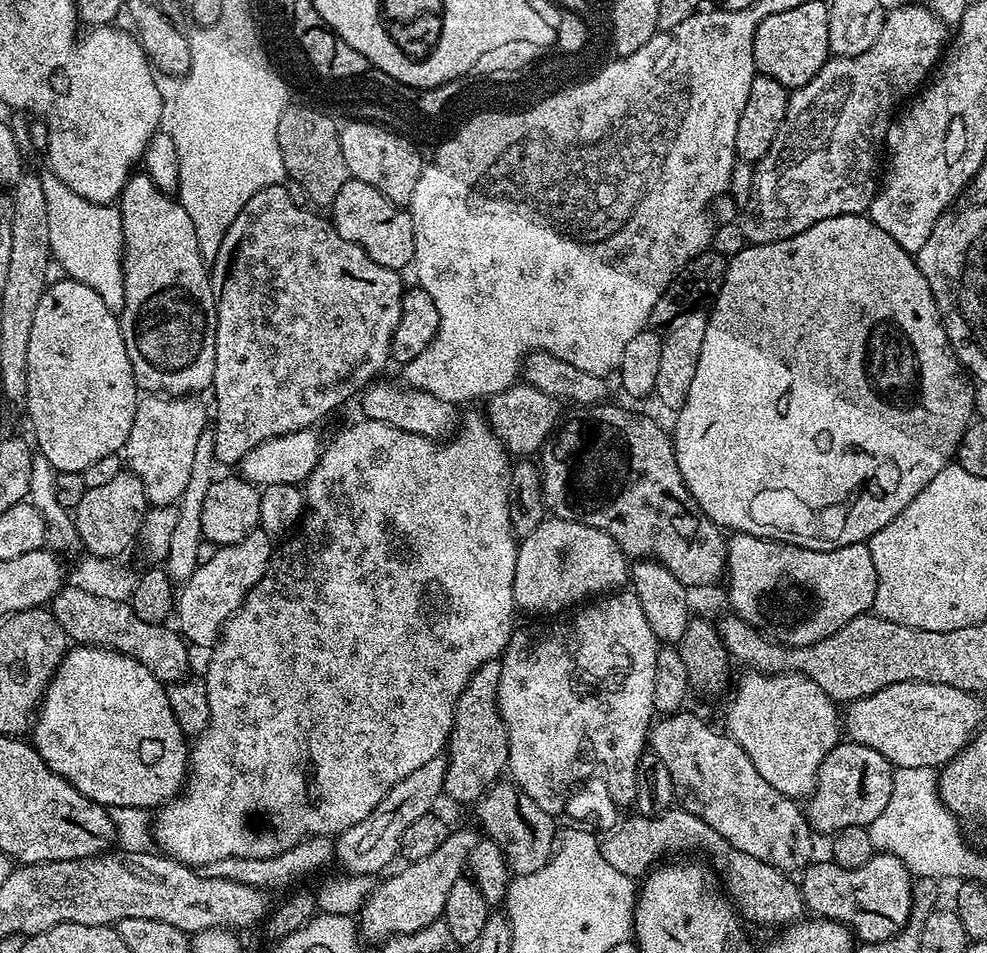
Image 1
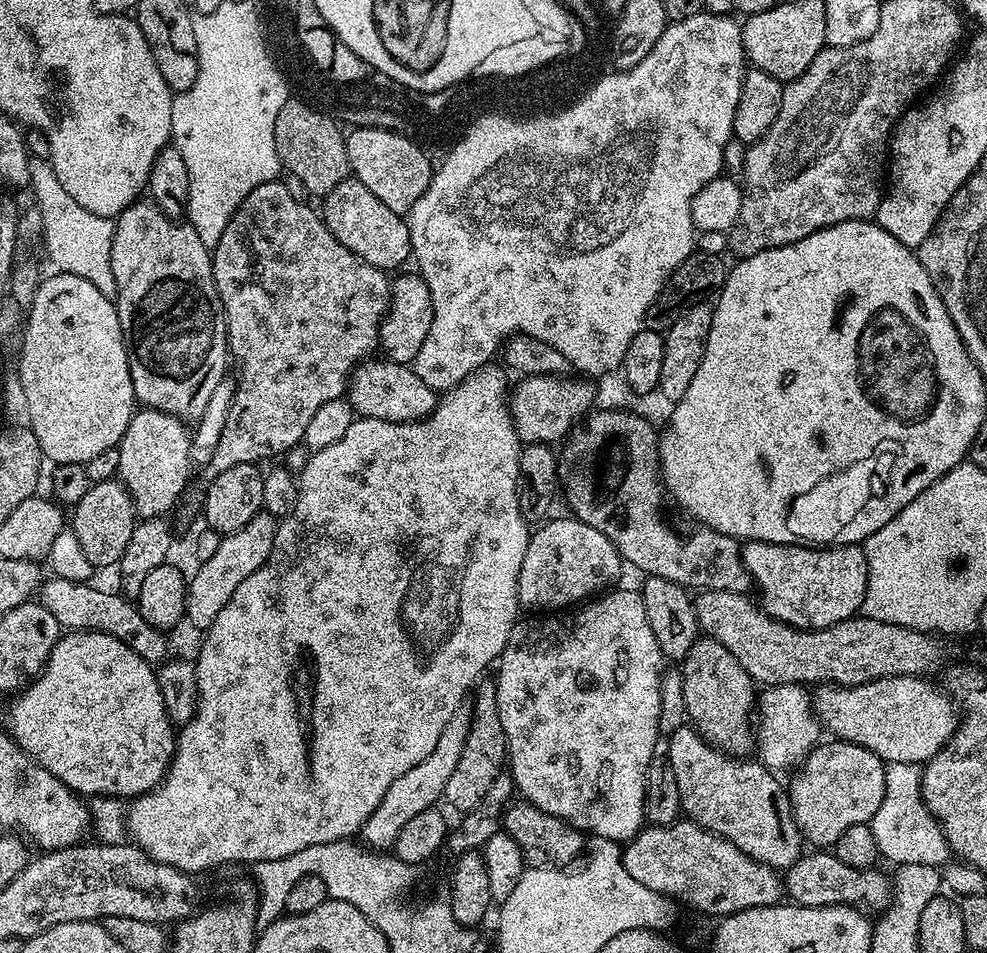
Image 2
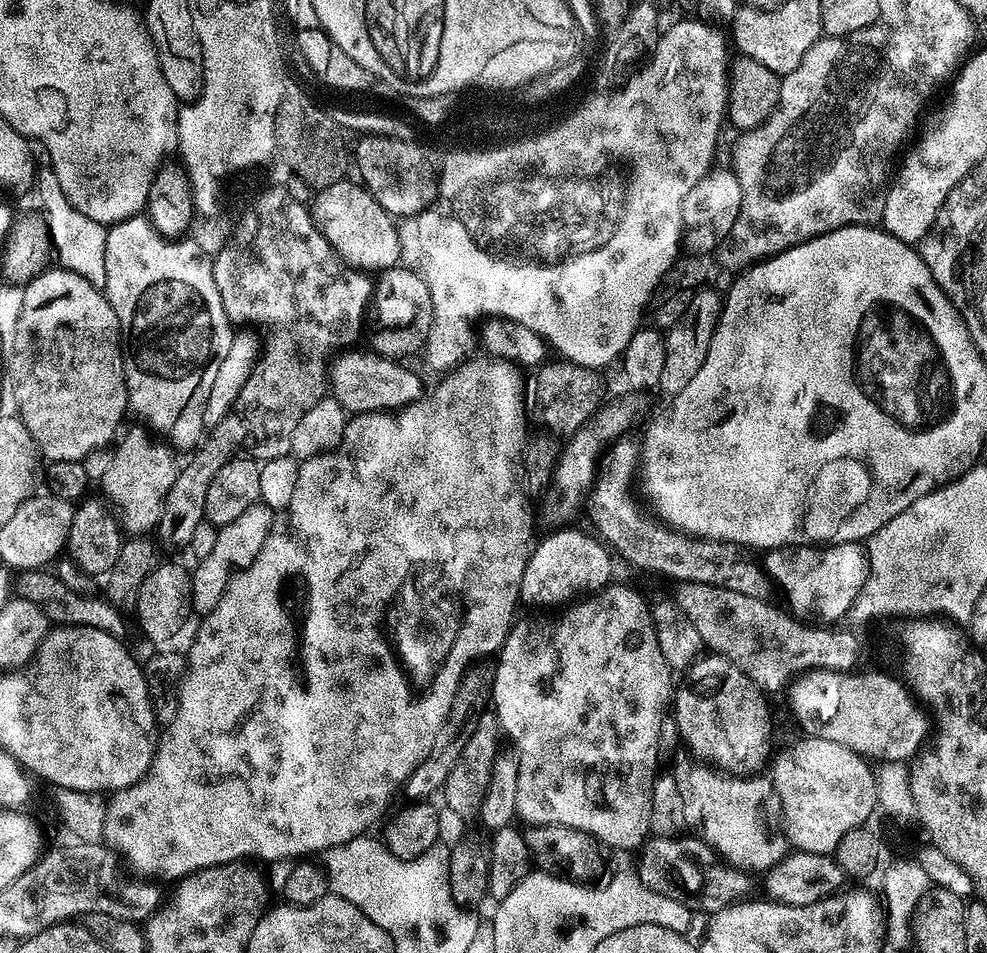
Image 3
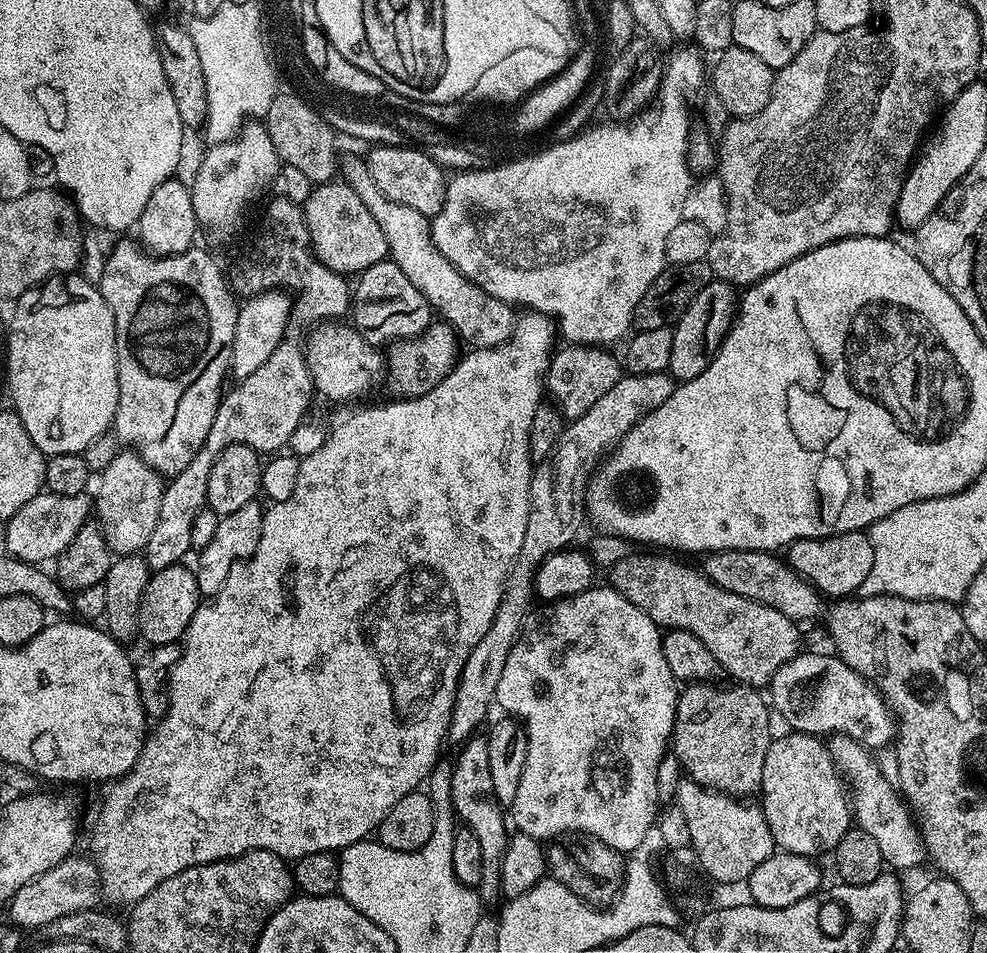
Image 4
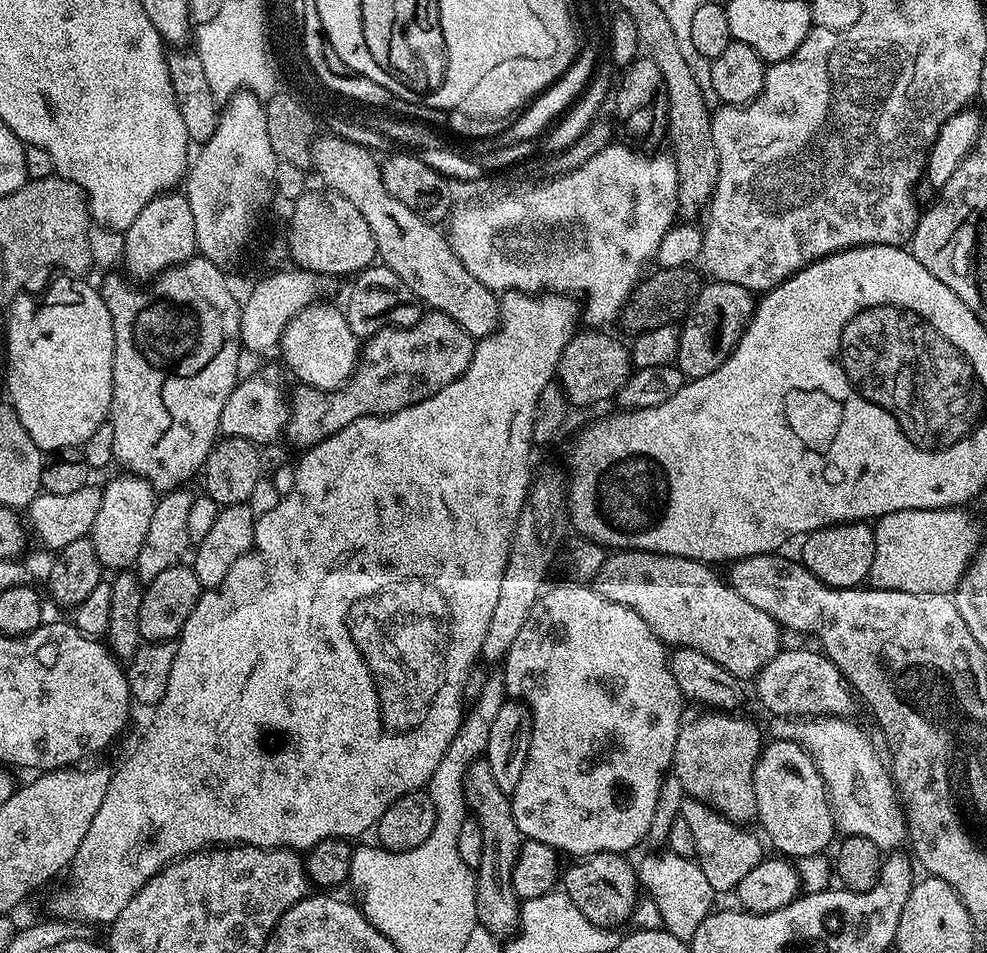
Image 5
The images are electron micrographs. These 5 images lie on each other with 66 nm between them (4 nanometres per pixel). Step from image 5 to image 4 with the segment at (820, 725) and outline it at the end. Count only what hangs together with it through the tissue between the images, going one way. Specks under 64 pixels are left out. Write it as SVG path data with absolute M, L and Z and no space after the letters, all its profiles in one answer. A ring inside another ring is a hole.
M843 734L835 735L828 749L837 768L845 777L850 778L853 819L857 827L873 835L873 839L877 841L878 848L883 854L885 865L899 872L898 870L914 868L926 860L927 848L920 836L919 825L916 824L911 809L899 795L895 785L886 781L879 772L877 759L871 751Z

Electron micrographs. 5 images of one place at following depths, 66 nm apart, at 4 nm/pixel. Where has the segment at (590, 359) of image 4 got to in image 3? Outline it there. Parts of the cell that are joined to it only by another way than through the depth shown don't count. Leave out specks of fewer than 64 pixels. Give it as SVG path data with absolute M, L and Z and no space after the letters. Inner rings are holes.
M556 358L556 361L545 362L535 369L534 375L530 380L530 416L533 421L536 420L545 429L554 433L557 437L567 438L573 436L576 431L587 422L587 420L596 413L597 408L601 407L605 399L604 388L600 385L601 373L595 368L578 366L572 364L569 360Z

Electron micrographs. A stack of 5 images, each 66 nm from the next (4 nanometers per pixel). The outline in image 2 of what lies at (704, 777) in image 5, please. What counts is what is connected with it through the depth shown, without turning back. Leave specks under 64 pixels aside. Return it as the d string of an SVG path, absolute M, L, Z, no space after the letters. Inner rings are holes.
M701 635L696 641L696 645L692 647L690 655L683 661L682 671L684 674L684 698L685 698L685 717L687 723L691 727L695 728L696 733L698 733L707 744L712 745L718 751L723 752L733 758L744 758L749 754L748 751L753 751L754 748L754 709L758 704L758 688L757 685L750 678L750 674L746 674L746 670L742 670L742 666L738 662L738 658L734 658L730 654L730 650L726 650L721 643L710 638L709 636Z

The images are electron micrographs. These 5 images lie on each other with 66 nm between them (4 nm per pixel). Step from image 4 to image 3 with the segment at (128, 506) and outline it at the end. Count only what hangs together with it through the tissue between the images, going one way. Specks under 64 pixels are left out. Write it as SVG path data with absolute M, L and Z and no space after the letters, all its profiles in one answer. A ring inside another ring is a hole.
M143 427L140 428L132 428L128 433L125 431L119 437L118 443L112 448L114 458L112 459L111 465L106 470L103 478L98 482L99 487L104 487L105 494L112 499L113 505L111 504L111 507L118 513L118 523L121 529L128 534L148 534L151 528L153 531L159 525L164 499L170 490L170 486L174 486L174 478L178 471L178 464L172 461L171 454L173 455L173 453L163 443L153 439Z

